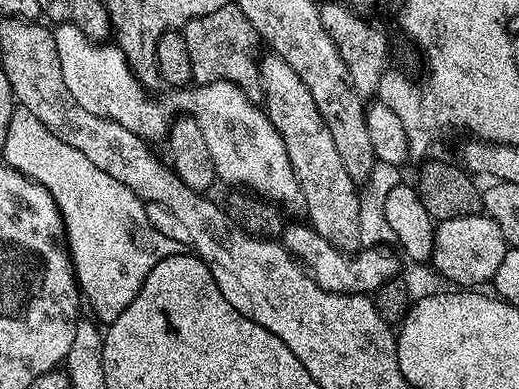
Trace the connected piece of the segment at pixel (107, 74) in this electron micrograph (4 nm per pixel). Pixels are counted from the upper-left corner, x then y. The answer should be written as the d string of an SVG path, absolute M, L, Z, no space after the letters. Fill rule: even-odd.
M59 23L53 32L65 87L69 87L69 95L73 95L85 111L107 121L121 123L121 127L133 131L148 143L162 142L180 114L193 116L201 131L205 131L205 143L209 143L209 155L213 155L215 176L220 182L228 181L231 187L254 191L287 211L304 208L303 192L299 190L299 180L289 163L289 155L277 127L273 127L267 117L267 110L247 97L235 82L179 87L167 91L164 97L155 98L136 79L135 70L127 64L127 56L117 47L103 49L107 47L85 36L78 25Z

